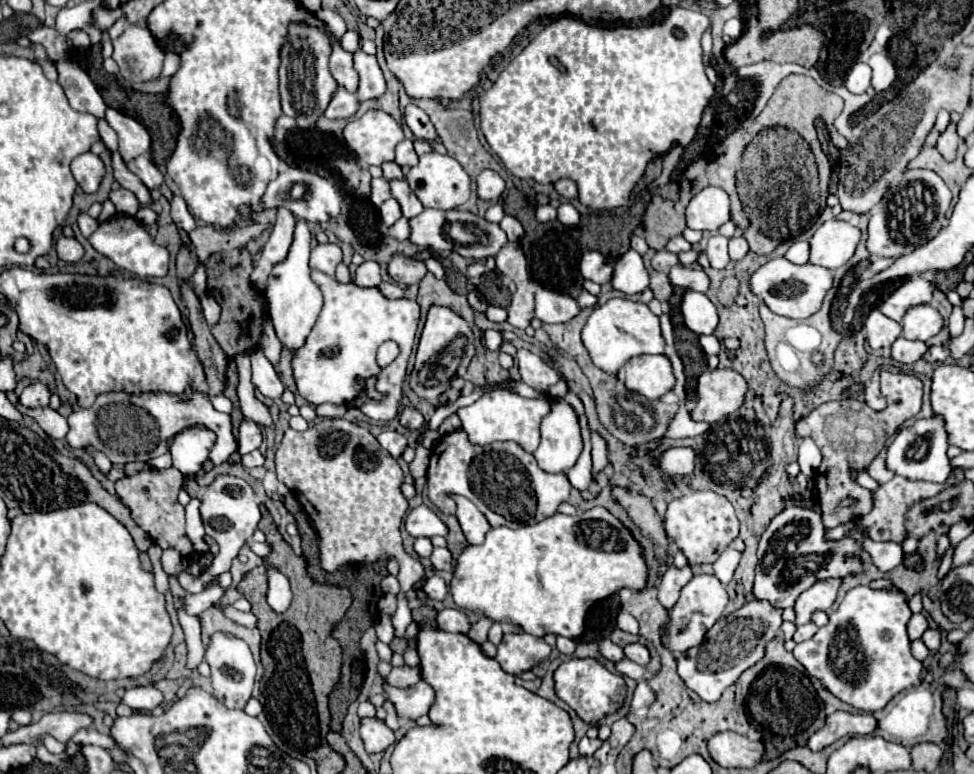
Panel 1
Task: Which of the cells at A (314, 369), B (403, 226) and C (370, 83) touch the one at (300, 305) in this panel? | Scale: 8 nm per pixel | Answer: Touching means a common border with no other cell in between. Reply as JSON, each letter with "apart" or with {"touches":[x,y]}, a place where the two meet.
{"A":{"touches":[320,310]},"B":"apart","C":"apart"}

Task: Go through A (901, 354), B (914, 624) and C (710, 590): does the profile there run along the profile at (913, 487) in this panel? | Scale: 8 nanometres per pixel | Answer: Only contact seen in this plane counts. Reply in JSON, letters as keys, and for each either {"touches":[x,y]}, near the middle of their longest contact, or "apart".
{"A":"apart","B":"apart","C":"apart"}

